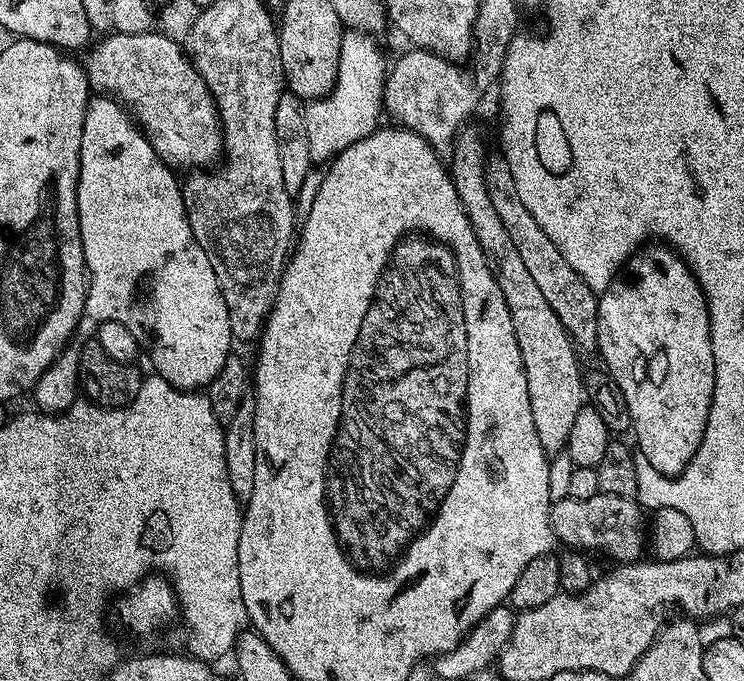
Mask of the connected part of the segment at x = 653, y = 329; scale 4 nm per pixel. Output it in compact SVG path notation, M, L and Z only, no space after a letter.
M648 242L630 257L622 271L617 275L612 287L606 289L598 300L598 338L596 339L598 356L604 359L603 367L613 382L622 390L626 398L626 406L632 419L631 435L636 435L635 447L639 455L654 466L663 476L679 476L682 470L694 458L698 446L702 442L702 434L706 430L706 418L710 414L710 402L714 398L714 350L710 342L710 318L708 317L708 300L694 274L688 268L688 263L663 242Z

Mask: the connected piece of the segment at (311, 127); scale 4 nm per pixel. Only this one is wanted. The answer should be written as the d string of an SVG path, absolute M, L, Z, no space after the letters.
M345 31L338 60L338 78L332 93L323 100L305 103L307 135L313 161L331 161L346 146L375 132L381 123L386 63L375 42L367 32Z

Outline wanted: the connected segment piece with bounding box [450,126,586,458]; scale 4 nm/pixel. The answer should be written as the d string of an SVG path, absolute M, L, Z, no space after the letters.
M471 126L465 127L458 135L456 142L452 145L450 153L450 171L452 181L458 190L458 198L466 210L466 218L470 218L470 226L486 254L492 272L496 276L498 286L502 290L502 298L506 298L506 306L510 310L510 322L514 322L514 334L518 338L518 350L522 350L522 366L526 370L526 390L530 394L530 414L534 414L534 430L538 430L538 442L542 442L542 450L548 453L549 457L556 458L556 455L563 453L568 446L570 430L578 410L586 407L586 376L580 373L580 360L578 349L572 343L567 329L562 326L558 314L550 310L550 302L542 295L540 287L534 283L534 277L530 275L528 267L522 263L518 250L514 246L510 233L498 218L494 210L494 201L490 198L490 190L486 190L486 174L484 166L488 163L489 149L484 149L484 140L475 132Z

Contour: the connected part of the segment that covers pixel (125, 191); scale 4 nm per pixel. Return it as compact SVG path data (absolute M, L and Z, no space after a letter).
M96 94L91 97L86 106L84 125L82 126L82 146L80 147L80 177L76 187L76 205L78 206L78 222L80 223L80 237L84 251L84 267L86 269L86 295L84 297L83 312L80 315L73 332L73 344L67 345L56 356L54 363L43 372L40 379L36 380L32 388L35 404L41 411L50 414L62 412L72 405L78 396L80 372L80 346L95 337L102 322L122 322L135 334L137 340L145 345L152 344L152 364L155 375L166 378L175 388L185 390L207 389L211 380L222 370L229 353L233 351L234 341L230 330L230 314L226 310L226 298L222 298L222 290L218 286L218 274L214 274L214 266L210 266L210 258L206 258L206 250L194 238L194 230L190 230L190 222L184 205L184 194L181 181L176 181L177 173L158 158L154 146L150 146L147 135L134 123L127 107L119 100L107 95Z

